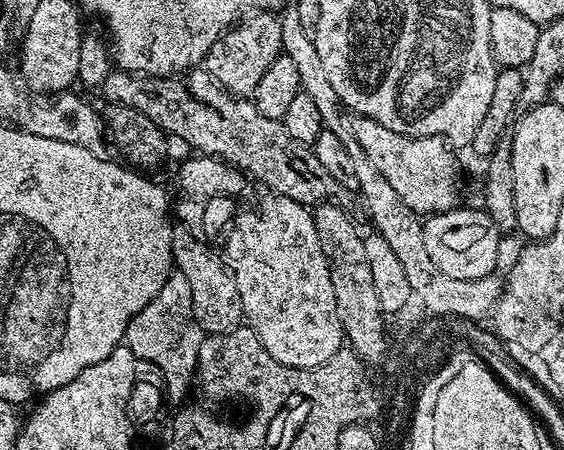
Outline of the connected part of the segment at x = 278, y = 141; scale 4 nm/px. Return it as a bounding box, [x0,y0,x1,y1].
[103,67,339,207]

